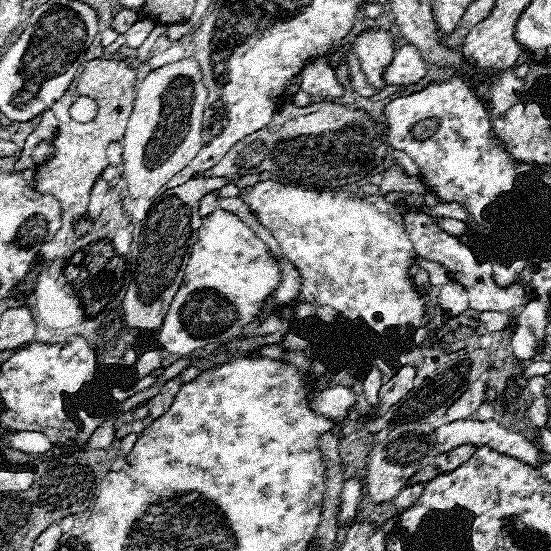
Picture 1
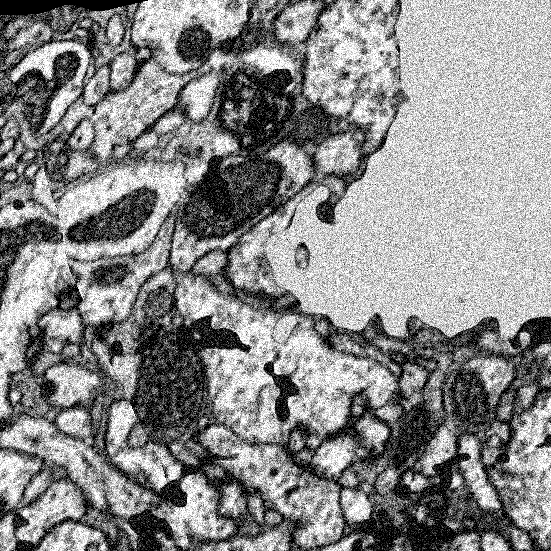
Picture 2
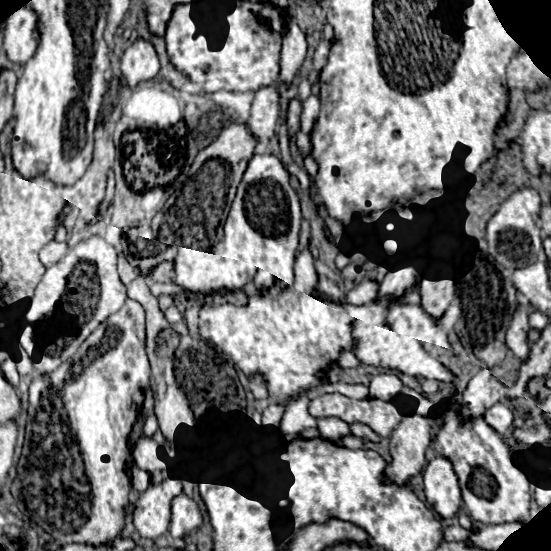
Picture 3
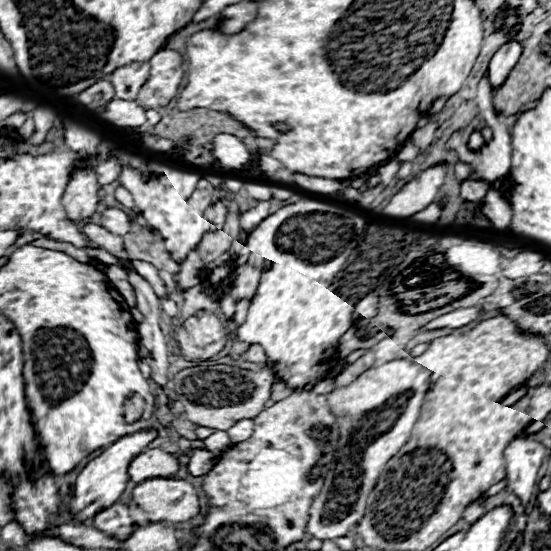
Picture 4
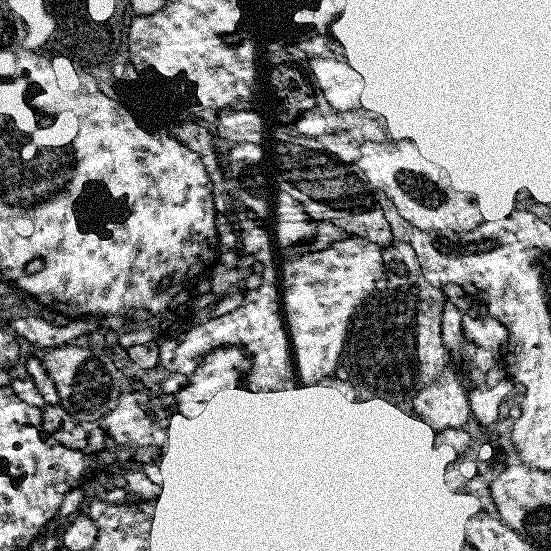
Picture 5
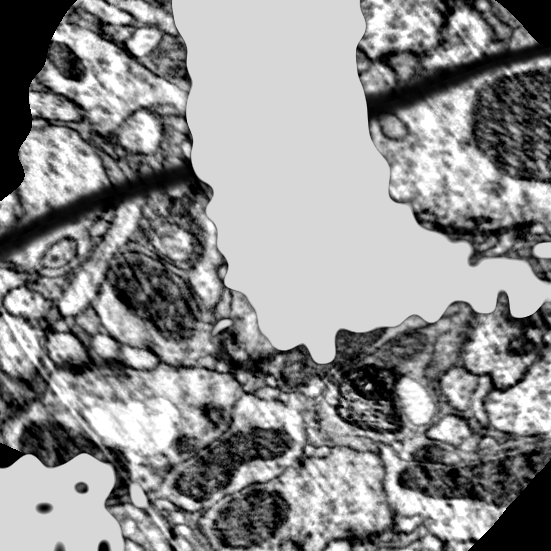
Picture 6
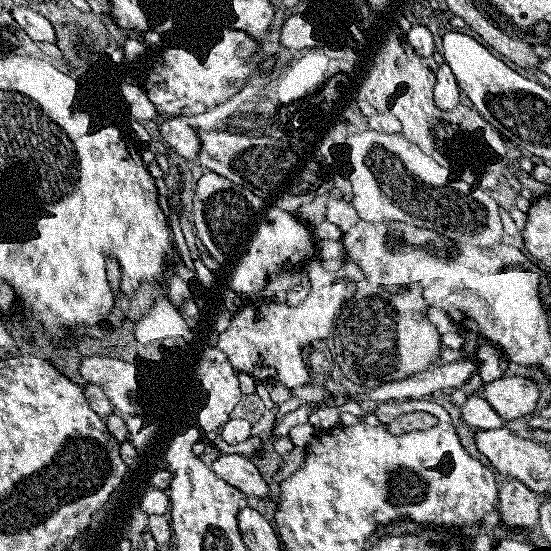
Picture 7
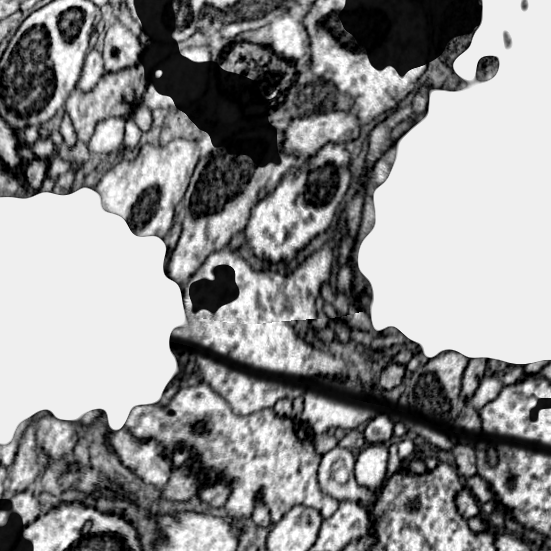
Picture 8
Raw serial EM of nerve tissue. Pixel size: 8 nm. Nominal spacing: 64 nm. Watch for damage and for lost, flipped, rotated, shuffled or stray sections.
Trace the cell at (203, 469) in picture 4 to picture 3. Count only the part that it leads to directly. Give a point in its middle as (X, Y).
(139, 480)

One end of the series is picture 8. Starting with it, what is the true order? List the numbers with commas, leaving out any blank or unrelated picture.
8, 5, 2, 1, 3, 7, 6, 4

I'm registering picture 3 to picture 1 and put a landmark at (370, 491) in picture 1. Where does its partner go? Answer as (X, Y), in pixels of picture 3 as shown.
(516, 197)

